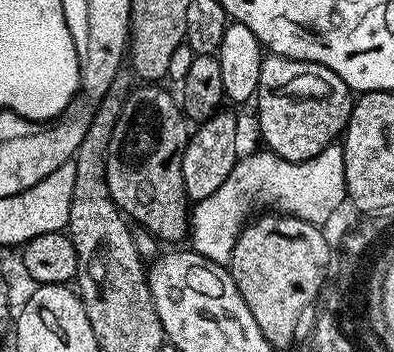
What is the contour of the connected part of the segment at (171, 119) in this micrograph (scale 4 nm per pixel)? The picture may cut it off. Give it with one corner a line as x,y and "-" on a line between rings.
154,83
135,88
124,102
106,151
106,181
111,199
131,222
139,221
138,225
159,242
185,242
190,232
192,209
191,202
184,191
184,171
182,170
182,160
188,140
187,122
184,120
184,114
175,94
173,97
168,90
158,88
162,87

